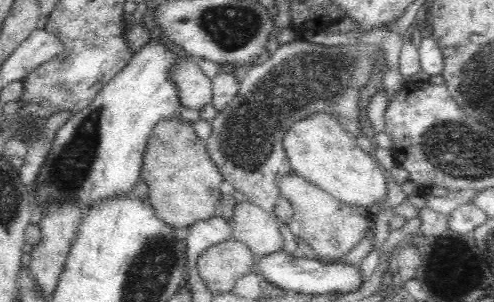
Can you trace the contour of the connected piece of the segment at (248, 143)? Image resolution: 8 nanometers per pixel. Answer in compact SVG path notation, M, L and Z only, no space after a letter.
M365 36L365 38L359 38L357 40L354 41L349 41L346 45L342 45L342 46L321 46L321 45L317 45L317 44L309 44L309 42L304 42L303 40L294 40L294 42L291 42L290 44L283 44L280 45L279 48L277 48L277 50L275 50L275 52L273 52L273 54L271 54L271 56L269 56L269 58L267 58L267 60L265 60L265 62L263 62L263 64L261 65L257 65L257 66L253 66L244 76L244 80L242 82L242 84L240 85L240 87L238 88L238 93L237 96L235 96L235 98L229 102L229 104L227 104L227 108L225 108L225 110L222 110L221 113L219 113L217 115L217 117L213 120L213 122L211 122L211 128L213 129L211 134L209 134L209 137L205 140L205 146L207 149L207 152L209 153L210 159L213 161L213 164L215 164L215 166L218 168L218 171L221 173L222 176L222 180L227 180L227 182L231 183L233 185L233 188L235 188L235 190L238 190L239 192L241 192L241 194L245 195L245 198L247 198L247 201L251 201L253 204L261 207L263 210L271 213L271 215L273 215L273 217L275 217L275 221L277 221L277 223L279 223L279 230L281 231L281 234L283 235L283 240L284 240L284 248L283 250L287 251L288 253L291 253L291 255L293 256L298 256L298 258L301 258L303 255L295 252L295 250L297 250L297 245L295 244L295 235L297 234L296 230L294 228L290 228L289 225L285 224L284 222L278 222L278 218L276 218L276 216L274 216L274 212L273 209L275 208L277 199L279 198L278 195L278 190L277 190L277 185L276 184L276 180L281 176L284 175L285 173L288 173L289 171L291 171L291 165L289 164L289 159L287 158L285 149L283 148L282 145L282 140L284 137L285 132L287 132L287 130L289 130L291 128L291 126L293 126L295 123L303 120L303 118L307 118L307 116L311 116L311 114L317 114L317 112L325 112L326 114L330 115L331 112L333 111L337 111L342 117L340 118L340 120L338 122L340 122L342 124L342 126L345 128L345 131L347 133L349 133L349 135L353 136L357 135L357 133L360 132L360 127L359 127L359 123L358 123L358 115L359 115L359 110L357 108L357 101L359 100L359 92L361 92L364 88L365 88L365 84L367 84L367 75L369 74L369 70L371 70L371 64L373 64L373 52L375 50L377 46L375 45L375 42L373 42L373 40L371 40L371 38L367 38L367 36Z

